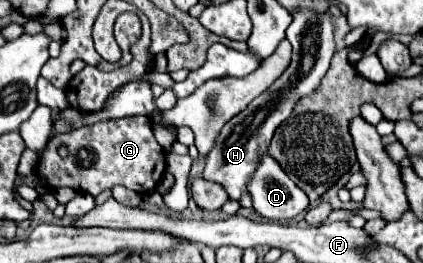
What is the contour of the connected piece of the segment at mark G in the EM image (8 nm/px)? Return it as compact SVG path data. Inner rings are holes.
M149 116L113 118L113 120L103 120L103 122L83 126L69 134L55 136L49 142L49 148L45 150L43 158L39 160L37 174L47 178L47 186L51 190L69 186L75 192L99 196L103 190L109 190L115 184L123 184L125 188L131 188L143 194L151 186L151 174L153 174L153 188L163 178L165 154L153 136ZM61 144L67 146L67 152L69 152L67 158L61 158L57 152Z

